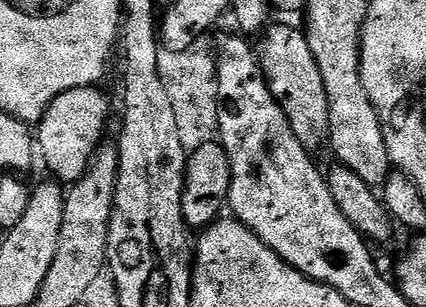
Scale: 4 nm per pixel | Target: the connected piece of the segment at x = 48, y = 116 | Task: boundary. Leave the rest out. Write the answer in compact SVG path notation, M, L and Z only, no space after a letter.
M95 86L79 87L62 93L46 109L38 130L38 155L53 171L61 184L72 185L89 169L97 148L105 138L104 126L108 123L108 99Z

